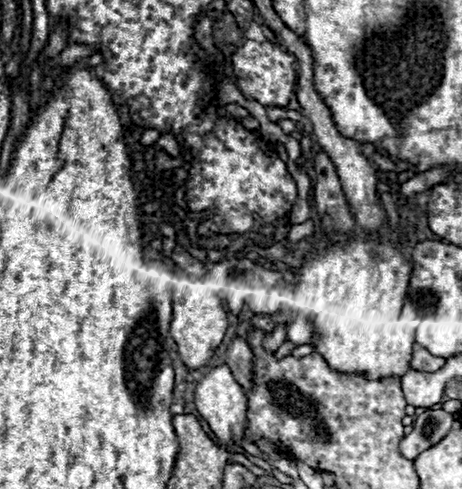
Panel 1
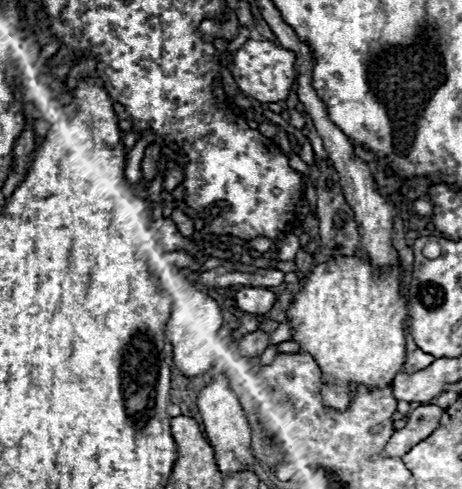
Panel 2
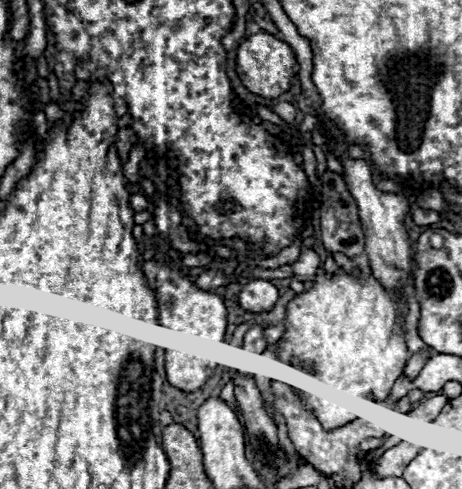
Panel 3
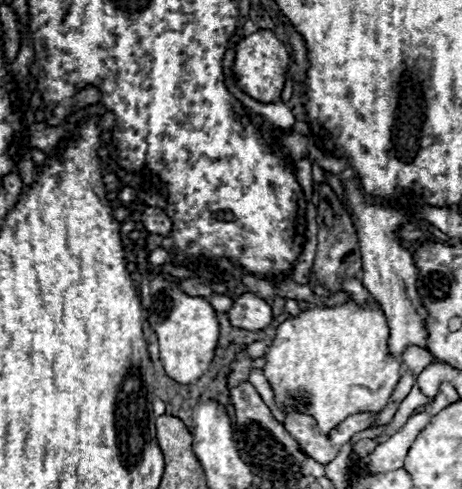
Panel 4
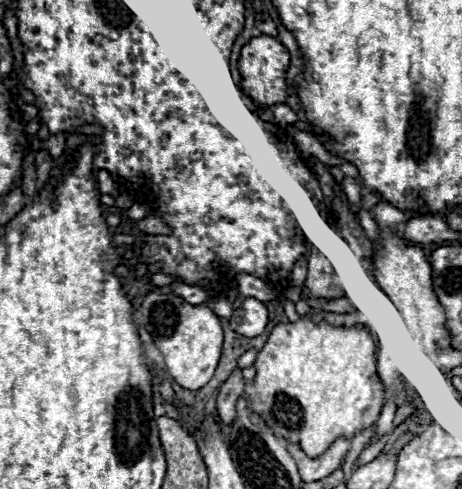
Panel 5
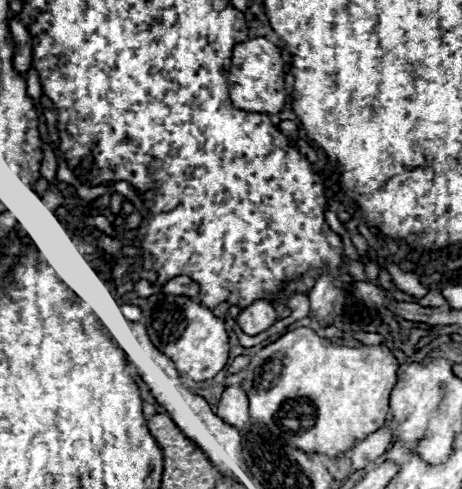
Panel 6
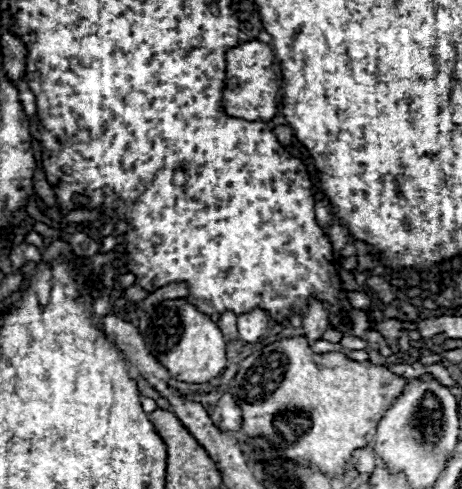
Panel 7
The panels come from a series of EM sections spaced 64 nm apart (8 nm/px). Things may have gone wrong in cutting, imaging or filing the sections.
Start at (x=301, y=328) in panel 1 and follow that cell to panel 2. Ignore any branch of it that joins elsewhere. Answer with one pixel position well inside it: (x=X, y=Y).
(x=285, y=333)

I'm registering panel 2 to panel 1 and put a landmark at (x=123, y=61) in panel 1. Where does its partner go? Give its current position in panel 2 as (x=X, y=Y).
(x=126, y=60)

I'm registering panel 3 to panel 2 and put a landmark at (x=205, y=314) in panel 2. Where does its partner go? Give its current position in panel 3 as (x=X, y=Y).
(x=211, y=309)

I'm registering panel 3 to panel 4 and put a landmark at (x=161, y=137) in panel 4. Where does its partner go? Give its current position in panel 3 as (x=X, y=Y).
(x=167, y=128)

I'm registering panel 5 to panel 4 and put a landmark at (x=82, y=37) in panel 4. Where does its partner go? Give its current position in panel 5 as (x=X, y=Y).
(x=72, y=50)

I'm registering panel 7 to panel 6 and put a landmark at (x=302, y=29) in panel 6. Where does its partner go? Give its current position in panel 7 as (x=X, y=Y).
(x=297, y=33)

